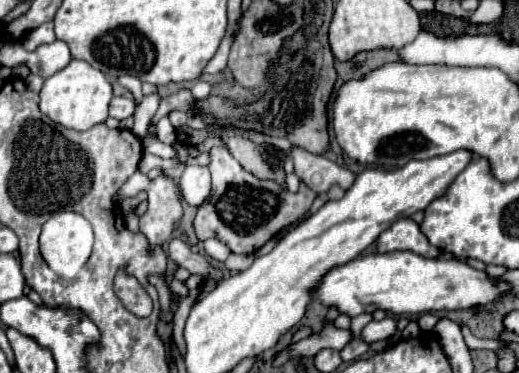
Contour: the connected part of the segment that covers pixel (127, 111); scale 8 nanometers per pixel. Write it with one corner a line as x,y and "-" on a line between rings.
114,96
112,102
110,102
110,116
116,118
116,120
124,120
124,118
132,116
134,110
136,110
136,104
134,104
134,100
130,100
130,98

